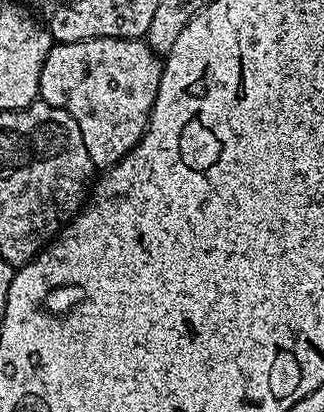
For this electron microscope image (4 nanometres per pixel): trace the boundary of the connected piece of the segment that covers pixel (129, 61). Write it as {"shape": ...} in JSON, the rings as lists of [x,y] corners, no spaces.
{"shape":[[[84,39],[74,43],[54,42],[41,66],[39,89],[40,102],[71,113],[79,133],[83,133],[83,145],[91,157],[94,168],[108,169],[125,156],[143,137],[149,114],[159,93],[159,81],[163,66],[162,56],[149,48],[141,39]]]}

